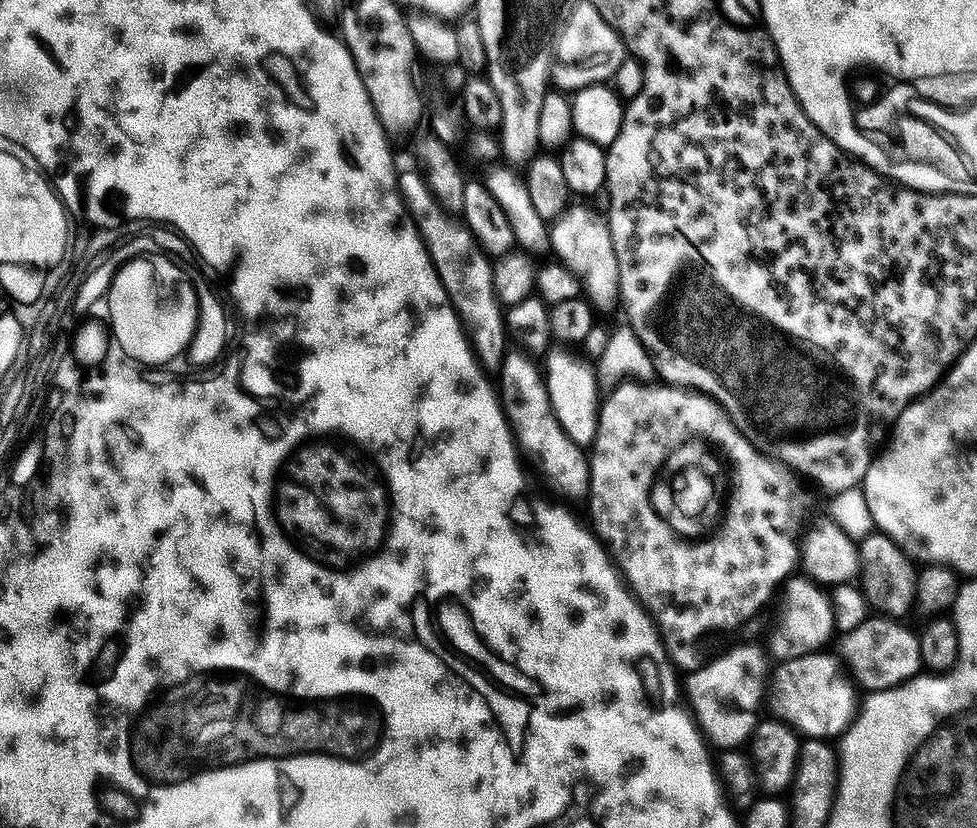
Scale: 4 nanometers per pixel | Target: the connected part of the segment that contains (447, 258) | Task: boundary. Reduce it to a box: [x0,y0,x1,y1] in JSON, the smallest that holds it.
[398,171,506,369]

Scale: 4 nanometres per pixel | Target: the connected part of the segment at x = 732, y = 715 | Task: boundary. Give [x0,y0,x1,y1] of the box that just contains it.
[687,644,770,749]

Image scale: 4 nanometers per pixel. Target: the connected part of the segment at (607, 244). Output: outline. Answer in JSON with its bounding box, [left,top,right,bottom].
[550,206,621,313]

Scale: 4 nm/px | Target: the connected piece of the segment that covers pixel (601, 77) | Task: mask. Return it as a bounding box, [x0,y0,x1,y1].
[550,2,626,90]

